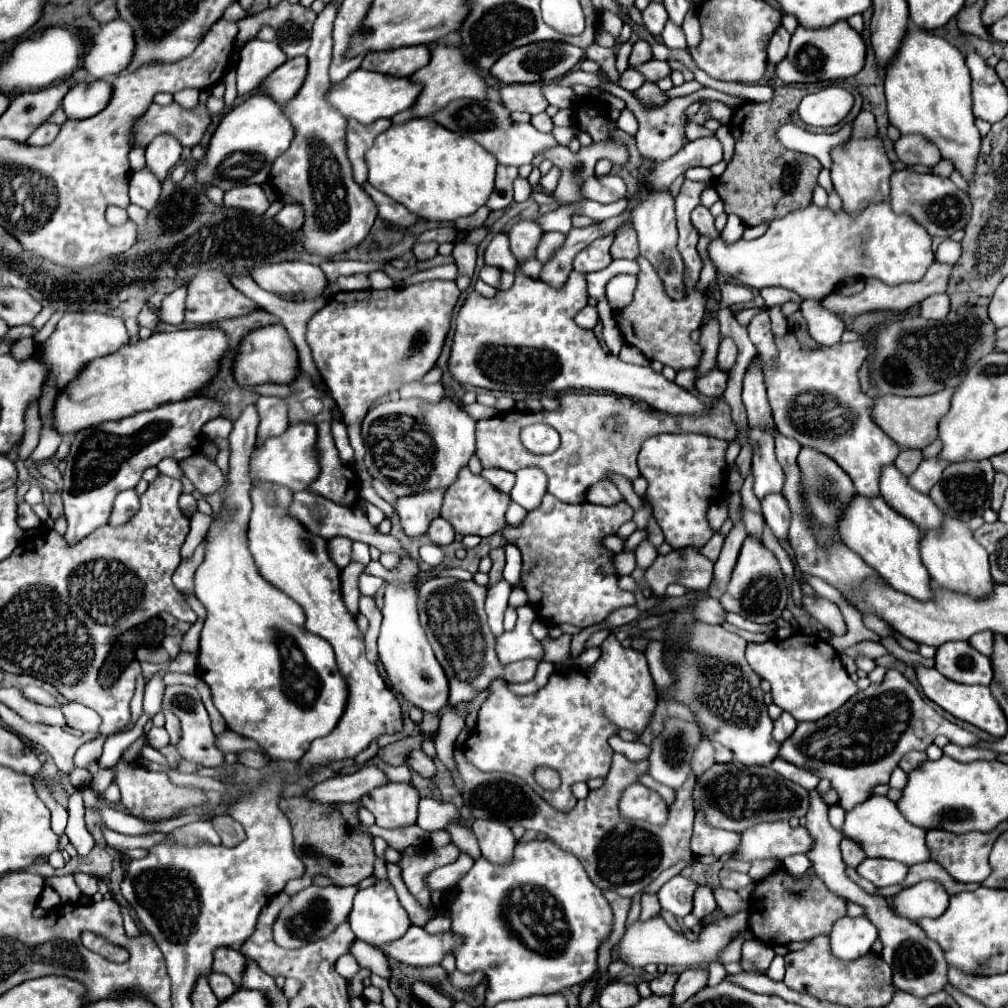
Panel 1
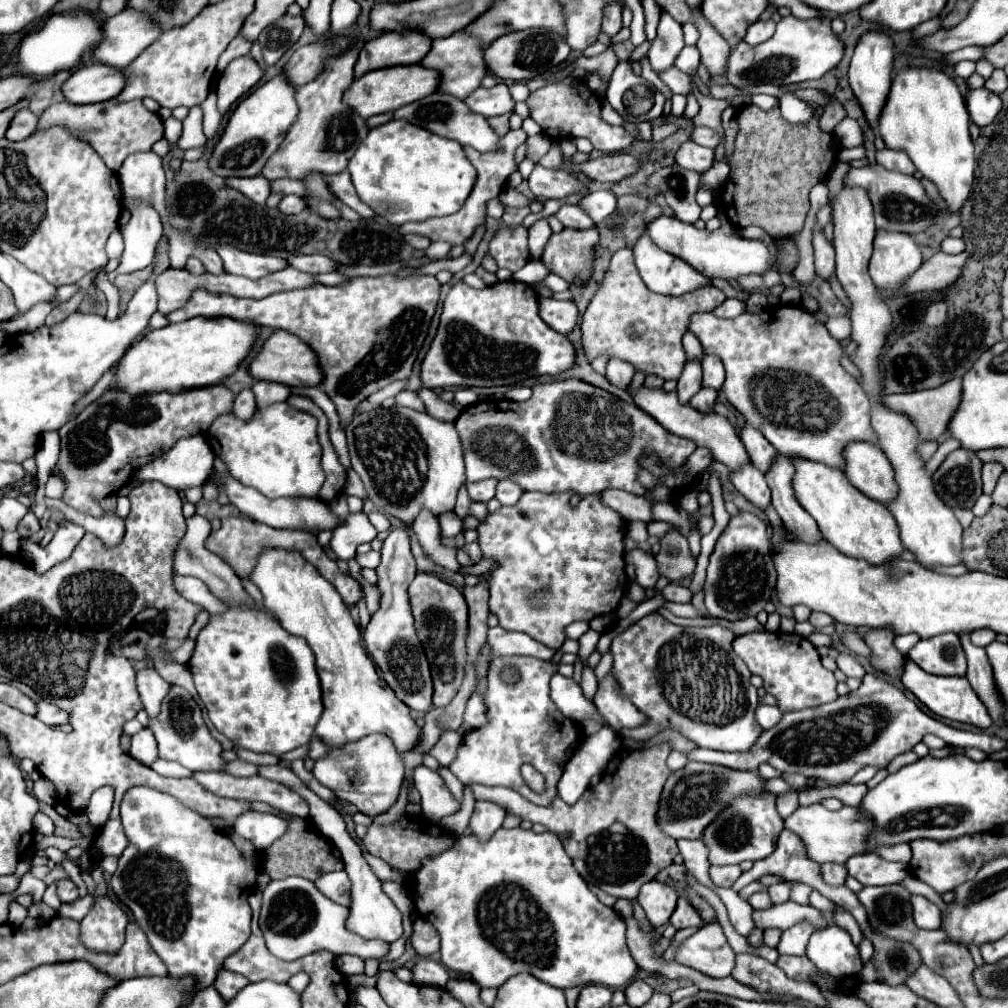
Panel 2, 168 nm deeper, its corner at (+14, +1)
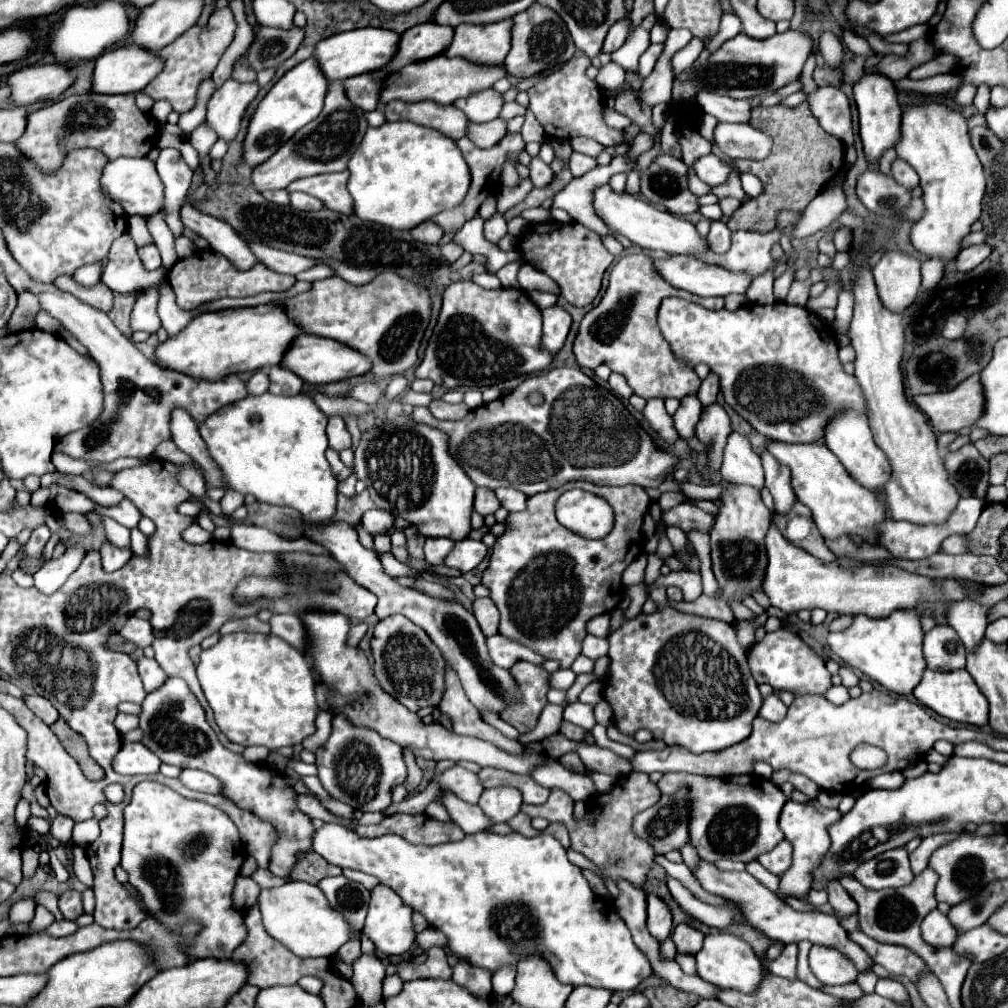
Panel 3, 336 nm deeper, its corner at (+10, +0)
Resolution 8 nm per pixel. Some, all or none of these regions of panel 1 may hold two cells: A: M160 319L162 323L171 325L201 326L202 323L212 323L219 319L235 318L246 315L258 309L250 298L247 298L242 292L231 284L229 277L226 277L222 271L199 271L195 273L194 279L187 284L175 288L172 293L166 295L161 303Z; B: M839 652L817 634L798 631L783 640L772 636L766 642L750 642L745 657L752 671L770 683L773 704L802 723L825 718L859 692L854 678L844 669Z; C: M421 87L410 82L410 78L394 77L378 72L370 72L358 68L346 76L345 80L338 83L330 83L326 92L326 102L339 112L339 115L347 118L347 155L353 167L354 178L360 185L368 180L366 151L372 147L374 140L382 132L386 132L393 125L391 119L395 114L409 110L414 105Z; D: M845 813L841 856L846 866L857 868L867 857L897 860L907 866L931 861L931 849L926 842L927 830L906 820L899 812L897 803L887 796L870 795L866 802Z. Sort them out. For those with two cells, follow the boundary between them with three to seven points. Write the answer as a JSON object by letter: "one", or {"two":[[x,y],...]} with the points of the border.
{"A":{"two":[[187,286],[184,297],[183,323]]},"B":"one","C":{"two":[[347,119],[353,118],[362,123],[370,123],[382,117],[390,119]]},"D":{"two":[[843,837],[851,838],[867,856]]}}

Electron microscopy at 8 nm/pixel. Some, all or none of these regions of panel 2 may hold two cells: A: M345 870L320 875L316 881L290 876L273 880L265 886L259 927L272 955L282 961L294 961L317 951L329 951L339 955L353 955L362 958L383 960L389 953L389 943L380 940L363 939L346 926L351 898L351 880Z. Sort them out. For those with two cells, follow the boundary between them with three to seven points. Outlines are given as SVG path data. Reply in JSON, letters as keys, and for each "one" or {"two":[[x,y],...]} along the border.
{"A":{"two":[[313,881],[313,884],[322,893],[348,908]]}}

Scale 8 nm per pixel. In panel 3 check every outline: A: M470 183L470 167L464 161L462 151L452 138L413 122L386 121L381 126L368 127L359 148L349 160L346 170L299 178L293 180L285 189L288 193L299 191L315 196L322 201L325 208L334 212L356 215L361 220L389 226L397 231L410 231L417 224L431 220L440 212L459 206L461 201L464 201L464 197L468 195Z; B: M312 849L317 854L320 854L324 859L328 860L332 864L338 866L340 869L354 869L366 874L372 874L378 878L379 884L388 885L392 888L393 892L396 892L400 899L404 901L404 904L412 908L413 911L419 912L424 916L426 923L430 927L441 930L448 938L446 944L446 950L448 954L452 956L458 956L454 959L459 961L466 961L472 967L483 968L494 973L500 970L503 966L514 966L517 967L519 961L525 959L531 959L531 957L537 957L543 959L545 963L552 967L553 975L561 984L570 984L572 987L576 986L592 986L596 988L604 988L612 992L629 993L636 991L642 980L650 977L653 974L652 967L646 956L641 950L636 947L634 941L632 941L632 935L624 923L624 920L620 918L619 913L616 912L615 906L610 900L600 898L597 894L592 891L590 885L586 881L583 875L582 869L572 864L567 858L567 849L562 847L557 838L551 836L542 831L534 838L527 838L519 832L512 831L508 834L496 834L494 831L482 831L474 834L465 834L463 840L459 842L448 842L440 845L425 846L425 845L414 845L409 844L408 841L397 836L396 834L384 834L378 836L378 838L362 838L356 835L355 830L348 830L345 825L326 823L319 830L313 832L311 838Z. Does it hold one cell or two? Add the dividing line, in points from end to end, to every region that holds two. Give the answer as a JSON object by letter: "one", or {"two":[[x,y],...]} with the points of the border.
{"A":{"two":[[347,169],[349,176],[346,188],[351,195],[355,214]]},"B":"one"}

